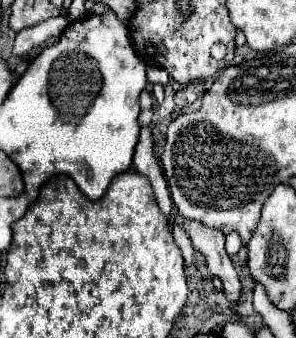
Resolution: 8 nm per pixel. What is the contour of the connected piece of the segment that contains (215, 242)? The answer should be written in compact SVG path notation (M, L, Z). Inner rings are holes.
M181 213L175 215L173 223L181 225L187 231L193 249L205 257L205 265L209 273L221 279L223 293L227 295L227 299L237 303L241 299L241 283L239 283L237 269L233 267L229 255L225 253L225 235L219 233L219 229L211 229L201 223L187 221Z

